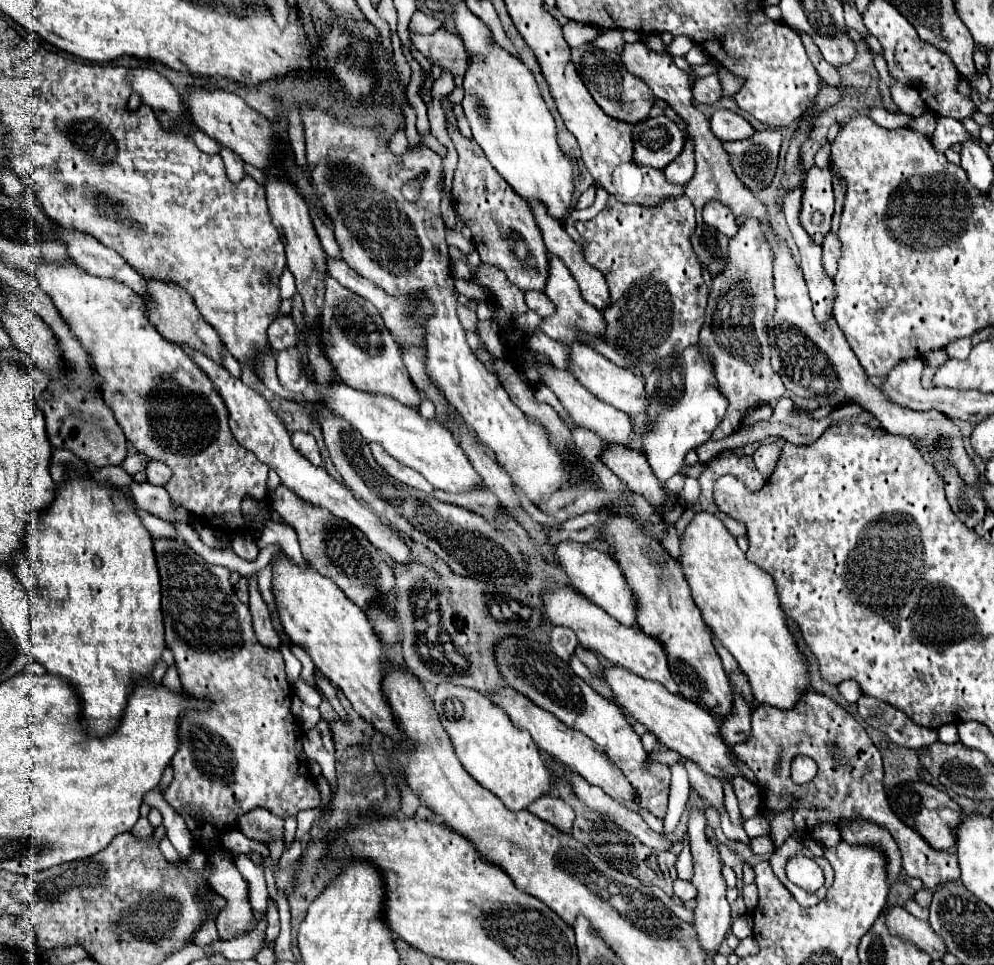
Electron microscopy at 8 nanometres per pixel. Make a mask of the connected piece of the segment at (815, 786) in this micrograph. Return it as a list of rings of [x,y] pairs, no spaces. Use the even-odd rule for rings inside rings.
[[[805,691],[799,703],[795,703],[795,707],[791,709],[757,705],[751,711],[751,735],[743,743],[733,745],[733,753],[743,763],[747,763],[747,767],[755,773],[763,795],[763,813],[769,823],[775,815],[795,805],[795,799],[801,801],[793,817],[795,831],[783,841],[783,845],[775,847],[773,855],[769,857],[773,873],[791,891],[799,905],[803,907],[817,905],[819,901],[825,899],[825,893],[833,883],[833,869],[829,861],[817,859],[805,847],[803,837],[811,835],[819,825],[841,827],[841,823],[855,819],[867,819],[871,823],[879,823],[881,827],[885,827],[901,849],[903,869],[907,877],[919,877],[927,889],[937,891],[941,885],[949,881],[959,881],[959,865],[955,851],[933,849],[927,841],[923,841],[917,835],[917,831],[913,831],[895,817],[887,803],[883,787],[883,763],[879,749],[873,745],[863,725],[859,725],[841,705],[837,705],[829,697],[819,695],[815,691]],[[797,755],[807,755],[817,763],[819,769],[817,777],[807,785],[795,785],[791,781],[789,765]],[[793,855],[805,855],[819,863],[819,867],[825,873],[825,885],[819,891],[807,893],[787,879],[785,865]]]

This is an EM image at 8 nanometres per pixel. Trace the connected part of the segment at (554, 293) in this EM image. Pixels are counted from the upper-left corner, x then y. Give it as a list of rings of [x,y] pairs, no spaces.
[[[547,255],[549,259],[549,277],[547,277],[547,285],[545,285],[545,295],[555,303],[557,307],[557,313],[551,315],[549,319],[543,319],[541,325],[537,327],[537,331],[549,335],[551,339],[557,339],[557,341],[577,341],[573,331],[569,331],[571,325],[595,335],[595,337],[601,337],[603,333],[603,319],[601,319],[601,311],[587,305],[583,299],[581,299],[581,293],[579,293],[579,285],[575,281],[575,277],[571,275],[571,271],[565,267],[565,263],[557,257],[557,255]]]

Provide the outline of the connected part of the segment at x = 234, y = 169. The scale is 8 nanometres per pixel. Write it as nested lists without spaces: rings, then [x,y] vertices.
[[[221,149],[219,151],[223,163],[225,163],[225,169],[227,169],[227,175],[231,181],[239,181],[245,171],[243,171],[243,159],[239,159],[239,155],[235,155],[231,149]]]

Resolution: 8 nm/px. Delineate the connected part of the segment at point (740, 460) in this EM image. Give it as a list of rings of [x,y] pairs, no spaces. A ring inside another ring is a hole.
[[[727,453],[727,455],[719,455],[715,457],[713,461],[709,461],[705,465],[705,471],[701,473],[701,501],[693,507],[693,509],[685,509],[681,519],[677,521],[677,533],[681,535],[685,525],[691,521],[691,515],[695,515],[695,511],[709,511],[713,513],[715,517],[719,517],[725,527],[729,529],[731,535],[739,537],[739,535],[745,535],[745,523],[743,521],[737,521],[737,519],[731,519],[729,515],[725,515],[723,511],[719,511],[715,499],[713,499],[713,487],[715,487],[715,481],[721,477],[721,475],[733,475],[733,477],[741,477],[743,483],[749,483],[749,491],[759,491],[763,485],[765,485],[765,479],[761,477],[761,473],[757,471],[751,455],[737,455],[737,453]]]

